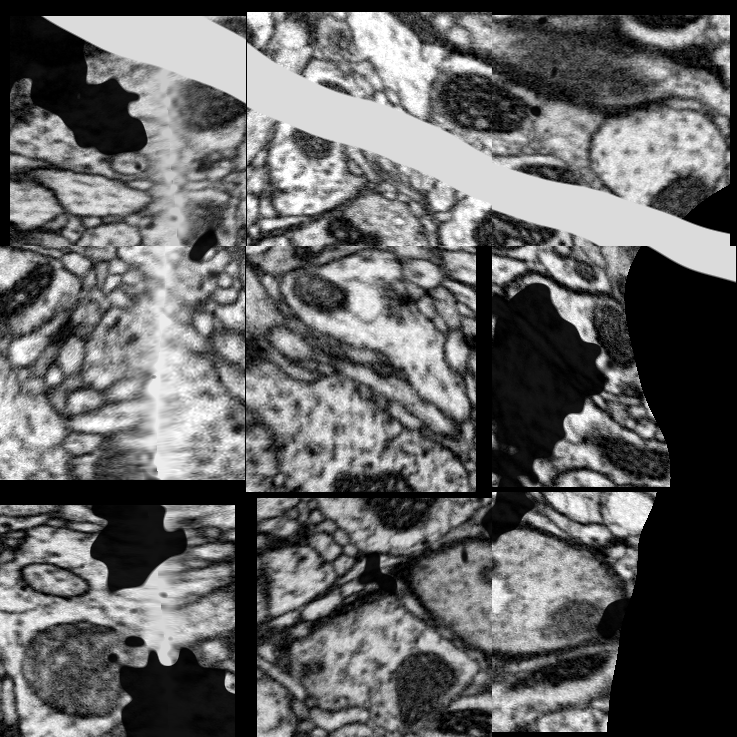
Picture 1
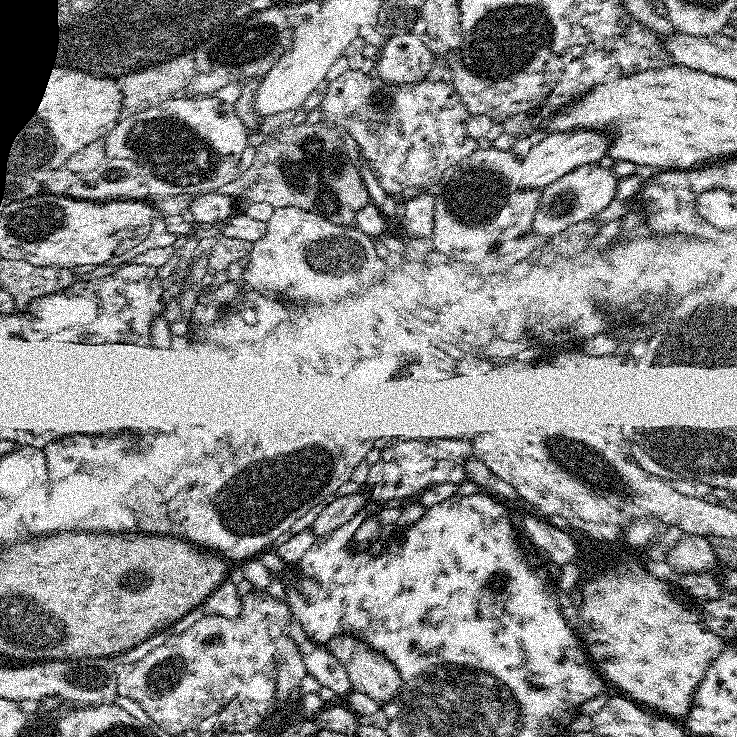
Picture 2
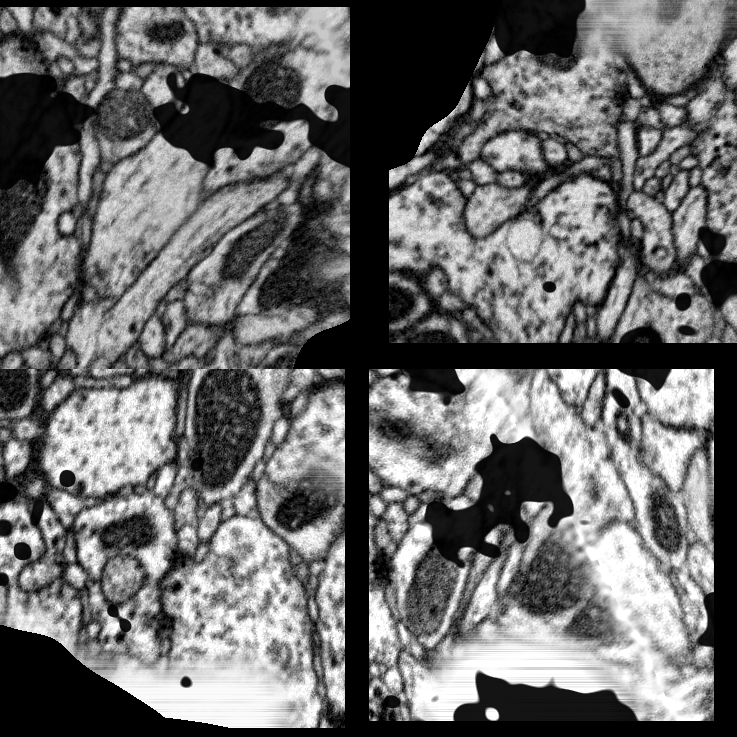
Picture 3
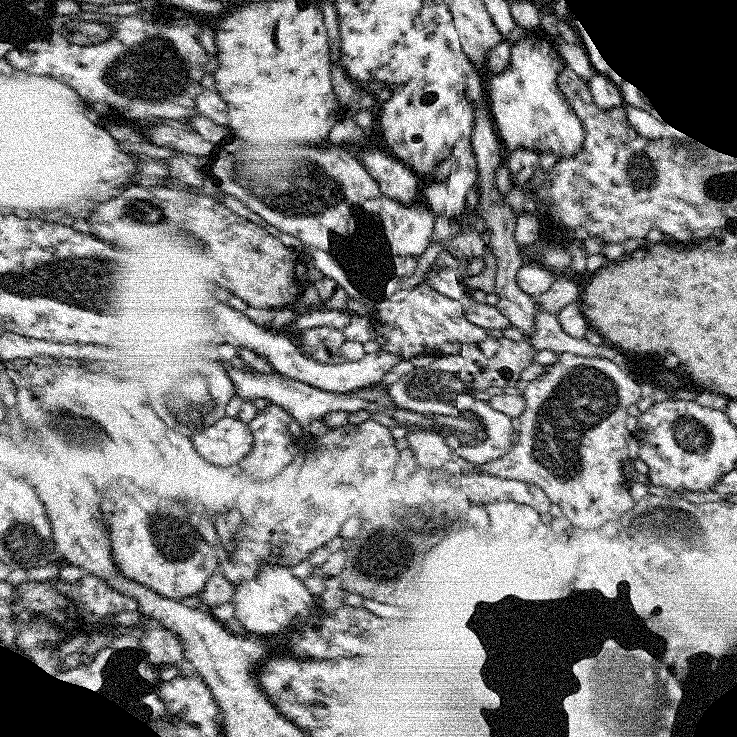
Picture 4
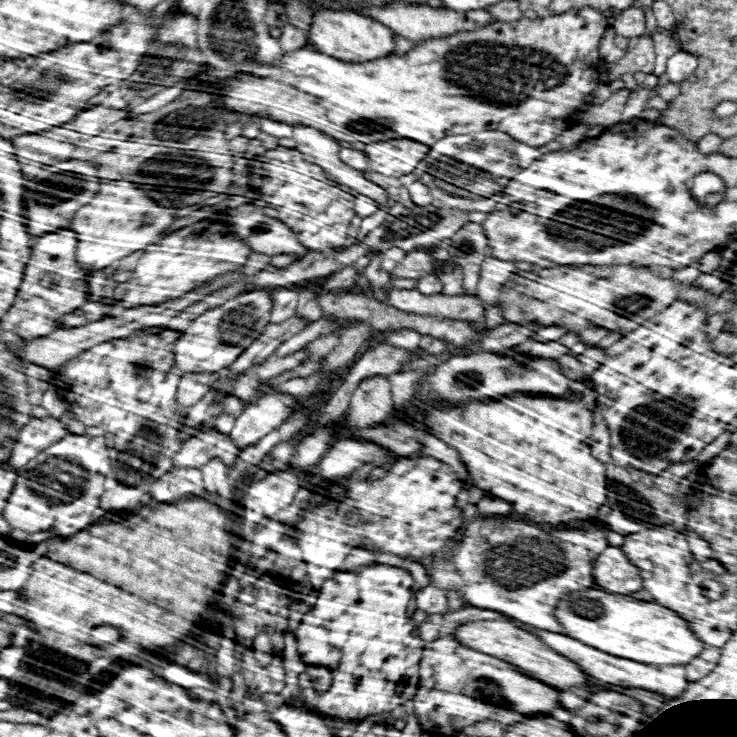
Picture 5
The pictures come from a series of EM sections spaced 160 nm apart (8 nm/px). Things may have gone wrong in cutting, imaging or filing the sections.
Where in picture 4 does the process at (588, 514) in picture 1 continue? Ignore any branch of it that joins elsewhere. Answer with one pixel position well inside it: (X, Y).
(690, 448)

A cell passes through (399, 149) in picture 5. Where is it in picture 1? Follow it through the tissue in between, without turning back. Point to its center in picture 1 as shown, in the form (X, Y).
(85, 195)

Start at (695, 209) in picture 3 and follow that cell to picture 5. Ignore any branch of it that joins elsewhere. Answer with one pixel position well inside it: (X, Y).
(267, 412)

